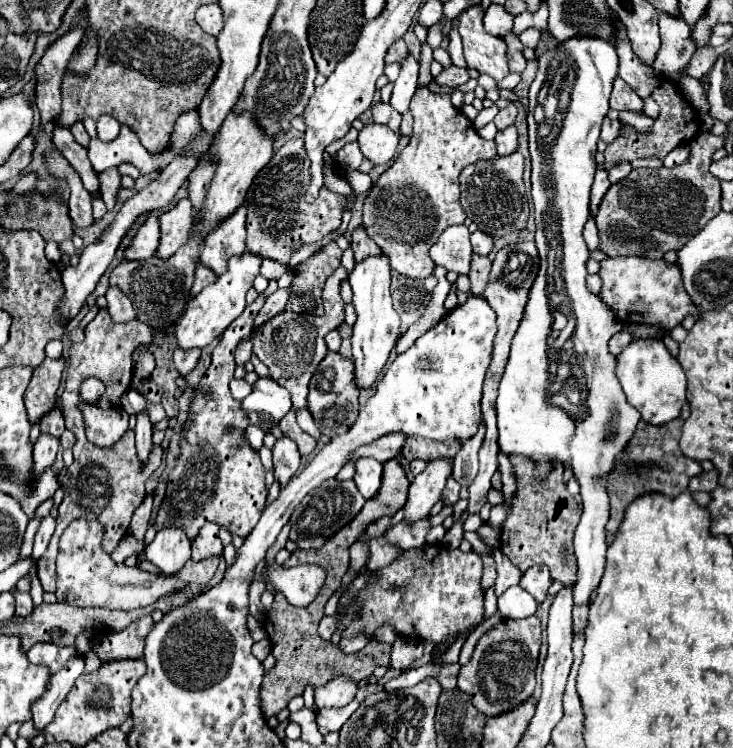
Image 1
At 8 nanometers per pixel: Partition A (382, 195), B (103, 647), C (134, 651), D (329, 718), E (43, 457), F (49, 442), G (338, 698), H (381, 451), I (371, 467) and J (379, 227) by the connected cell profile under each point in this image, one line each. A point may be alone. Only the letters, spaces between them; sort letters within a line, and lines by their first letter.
A J
B C
D
E F
G
H
I

